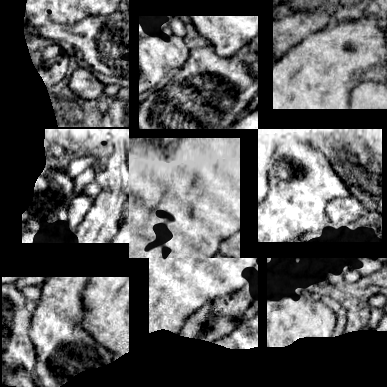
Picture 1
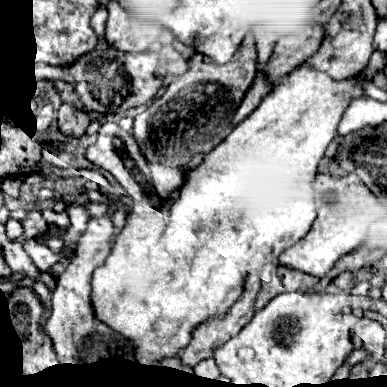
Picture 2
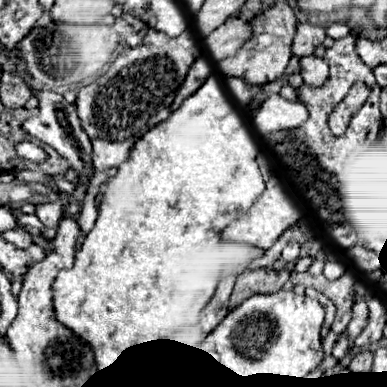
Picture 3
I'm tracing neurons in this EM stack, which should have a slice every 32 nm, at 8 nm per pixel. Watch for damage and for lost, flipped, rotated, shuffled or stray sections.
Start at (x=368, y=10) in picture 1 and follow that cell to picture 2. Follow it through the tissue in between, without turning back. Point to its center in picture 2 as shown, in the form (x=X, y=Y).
(x=347, y=43)

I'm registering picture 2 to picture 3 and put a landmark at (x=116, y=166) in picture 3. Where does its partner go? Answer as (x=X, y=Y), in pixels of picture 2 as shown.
(x=178, y=189)

